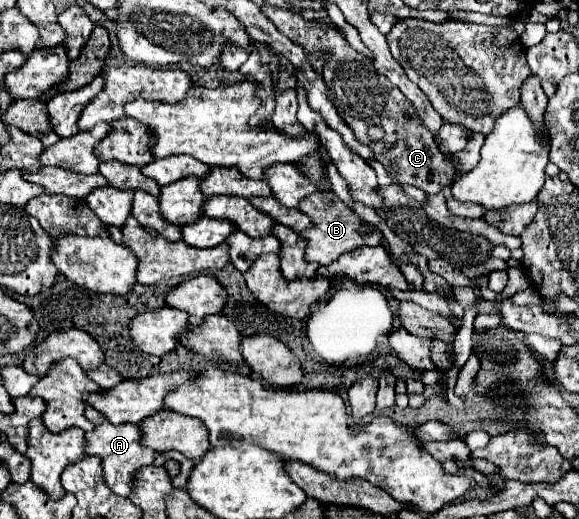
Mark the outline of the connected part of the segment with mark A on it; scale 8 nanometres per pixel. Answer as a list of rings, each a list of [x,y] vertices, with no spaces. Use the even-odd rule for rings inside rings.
[[[86,407],[86,419],[90,419],[96,427],[94,431],[86,433],[86,453],[88,455],[96,455],[102,459],[102,471],[104,471],[104,481],[106,485],[122,497],[130,495],[130,487],[132,487],[132,479],[134,473],[140,467],[146,467],[154,461],[156,453],[152,449],[142,447],[140,443],[140,427],[138,425],[112,425],[110,421],[106,421],[106,417],[102,417],[102,413],[94,411],[92,407]]]

